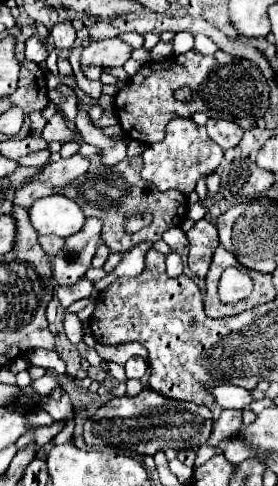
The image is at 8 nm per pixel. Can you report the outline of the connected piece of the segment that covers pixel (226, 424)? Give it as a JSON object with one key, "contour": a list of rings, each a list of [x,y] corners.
{"contour":[[[223,410],[221,416],[219,416],[219,420],[213,426],[213,434],[209,438],[209,444],[217,446],[221,440],[225,440],[233,432],[237,432],[243,426],[241,418],[243,418],[243,412],[239,412],[239,410]]]}

